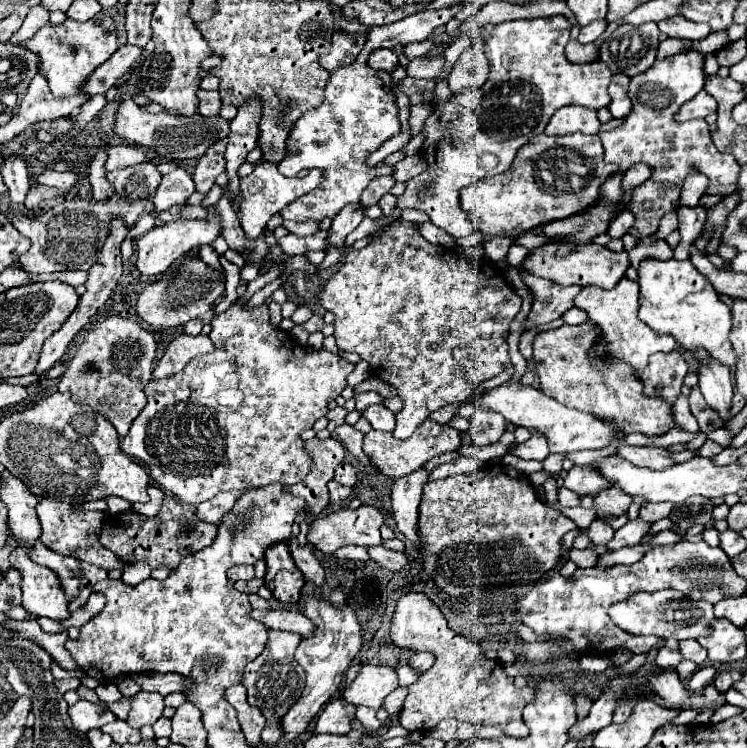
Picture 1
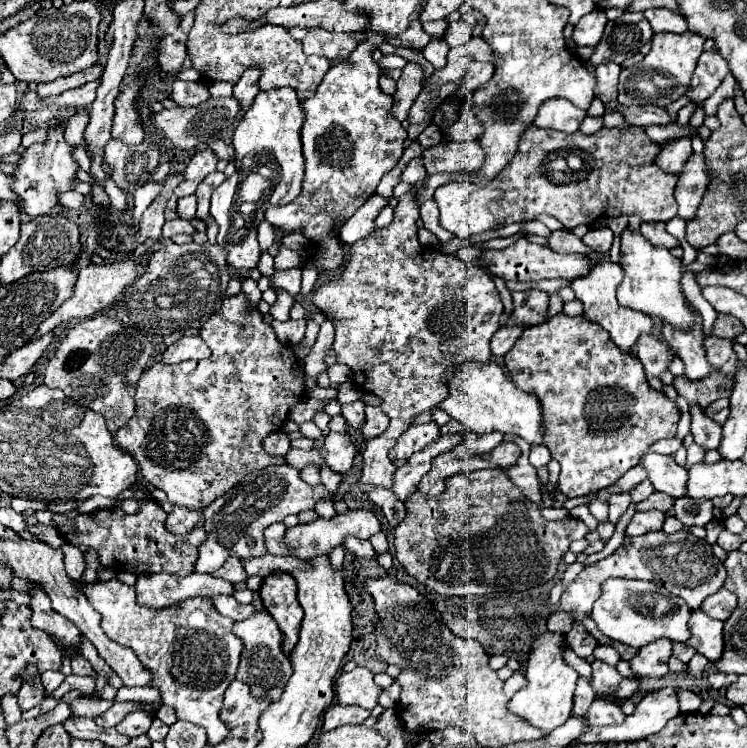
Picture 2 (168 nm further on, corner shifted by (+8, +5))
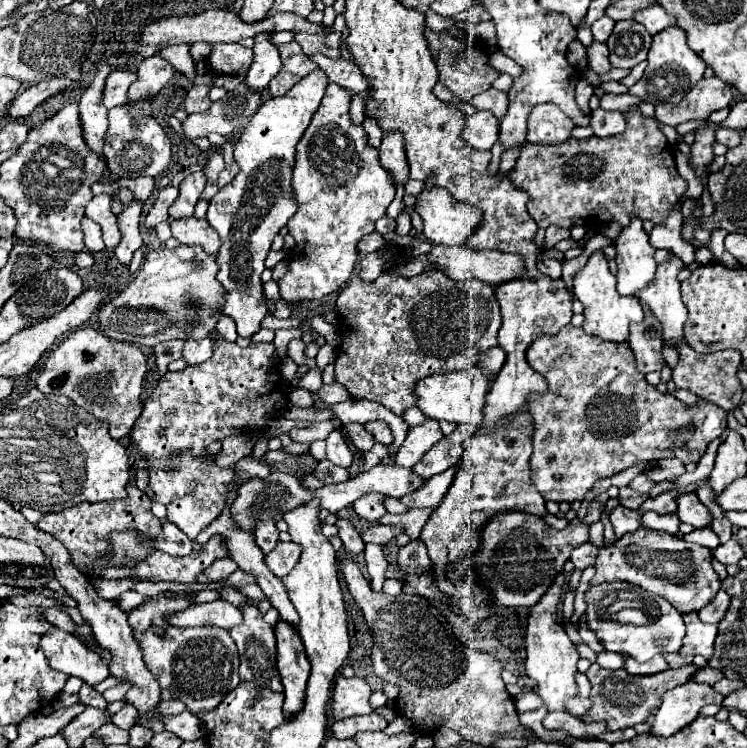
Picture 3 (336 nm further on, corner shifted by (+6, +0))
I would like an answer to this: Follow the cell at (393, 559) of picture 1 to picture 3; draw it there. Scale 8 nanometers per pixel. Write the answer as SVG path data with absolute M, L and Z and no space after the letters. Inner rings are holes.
M338 519L336 527L338 527L338 533L340 533L340 537L342 537L344 549L346 549L348 553L352 553L352 555L364 553L364 541L360 539L358 531L356 531L346 519Z

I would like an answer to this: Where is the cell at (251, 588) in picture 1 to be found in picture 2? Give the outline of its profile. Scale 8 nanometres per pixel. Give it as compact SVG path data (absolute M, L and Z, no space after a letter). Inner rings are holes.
M140 574L136 580L136 600L146 608L166 608L194 596L234 594L230 582L210 574L190 574L186 578L170 574Z

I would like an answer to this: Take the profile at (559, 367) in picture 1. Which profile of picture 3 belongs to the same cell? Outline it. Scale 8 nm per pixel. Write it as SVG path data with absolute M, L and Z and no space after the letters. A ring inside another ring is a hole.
M566 325L552 337L538 337L528 347L526 359L530 367L548 381L546 393L528 397L528 407L534 417L530 477L546 501L582 501L596 481L612 477L644 459L658 461L664 457L680 457L684 463L696 463L706 451L706 445L720 437L728 427L728 413L724 409L708 401L688 407L674 395L662 395L656 387L648 385L644 375L636 369L636 357L632 357L628 343L604 341L584 333L582 327Z

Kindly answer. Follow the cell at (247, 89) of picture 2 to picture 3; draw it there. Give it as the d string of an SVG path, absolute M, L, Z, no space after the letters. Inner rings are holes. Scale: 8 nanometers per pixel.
M260 33L260 35L256 35L254 63L248 69L242 83L248 85L248 89L252 89L252 91L264 91L268 87L268 83L272 81L272 77L280 71L280 67L282 67L282 63L280 63L276 45L272 45L268 41L268 33Z

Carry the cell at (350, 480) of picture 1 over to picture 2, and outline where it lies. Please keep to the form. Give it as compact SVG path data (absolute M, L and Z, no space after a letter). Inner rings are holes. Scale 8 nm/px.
M330 432L324 440L324 460L326 464L340 474L346 474L352 468L356 448L348 434Z

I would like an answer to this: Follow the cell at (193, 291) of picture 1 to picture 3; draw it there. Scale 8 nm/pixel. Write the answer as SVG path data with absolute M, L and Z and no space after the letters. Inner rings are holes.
M180 245L176 249L152 249L146 255L140 267L140 273L134 277L134 281L130 281L130 285L122 293L112 297L102 307L98 315L100 333L112 339L118 339L118 341L140 345L140 347L154 347L170 339L208 337L210 329L214 331L218 319L222 317L220 305L224 303L224 287L220 285L220 281L216 281L216 273L218 273L216 255L206 253L202 247Z

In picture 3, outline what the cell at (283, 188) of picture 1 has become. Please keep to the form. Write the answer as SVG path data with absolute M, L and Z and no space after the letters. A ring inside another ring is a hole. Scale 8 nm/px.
M316 69L314 73L310 73L308 77L304 77L300 83L296 83L296 87L292 91L288 91L282 97L270 97L266 99L260 109L254 113L254 117L250 119L250 123L236 135L232 137L232 145L234 145L234 159L240 167L238 175L226 185L222 187L210 201L208 207L208 223L218 231L222 247L218 249L218 257L216 261L220 261L220 271L218 271L218 281L224 285L226 289L226 303L224 303L224 313L230 315L236 321L236 329L238 335L242 337L250 337L260 329L260 321L264 319L264 315L268 313L268 307L262 303L262 281L260 275L264 271L264 259L270 251L270 245L274 241L274 237L278 235L278 231L286 225L286 221L296 213L298 205L292 193L292 169L296 163L296 143L302 139L306 127L312 121L312 115L316 113L320 99L324 95L324 89L328 85L328 77L322 69ZM250 215L256 217L256 227L252 227L252 231L244 231L234 247L234 217L238 219L248 219Z

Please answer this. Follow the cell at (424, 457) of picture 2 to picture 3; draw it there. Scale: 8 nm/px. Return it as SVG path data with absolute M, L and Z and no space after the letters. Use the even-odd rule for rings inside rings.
M456 425L456 429L440 439L436 445L432 445L432 449L420 459L420 463L412 469L418 477L422 479L430 479L432 475L438 475L450 467L454 467L462 455L462 443L476 431L476 425Z

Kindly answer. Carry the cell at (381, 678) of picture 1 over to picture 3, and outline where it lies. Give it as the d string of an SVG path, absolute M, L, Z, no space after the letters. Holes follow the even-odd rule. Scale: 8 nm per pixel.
M338 677L334 695L332 695L332 715L334 719L346 719L354 715L368 715L372 713L370 705L372 689L364 679L352 677Z

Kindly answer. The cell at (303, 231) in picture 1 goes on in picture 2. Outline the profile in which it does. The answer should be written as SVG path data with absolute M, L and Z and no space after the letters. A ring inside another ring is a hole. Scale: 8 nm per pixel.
M266 220L258 226L258 242L260 242L262 252L268 252L268 248L274 244L274 228Z

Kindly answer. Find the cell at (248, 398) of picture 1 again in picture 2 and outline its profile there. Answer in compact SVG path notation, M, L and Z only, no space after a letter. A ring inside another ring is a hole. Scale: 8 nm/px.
M244 294L224 298L220 310L200 328L204 342L212 350L210 358L186 360L180 364L158 362L148 368L134 394L136 412L116 432L118 446L136 460L148 484L166 492L172 506L188 510L206 508L212 500L224 496L248 472L284 462L284 458L268 456L262 442L270 432L282 428L288 418L288 410L302 400L306 374L294 356L294 350L276 340L272 326L264 324L262 314L258 310L252 310L254 314L246 314L246 308L248 304Z

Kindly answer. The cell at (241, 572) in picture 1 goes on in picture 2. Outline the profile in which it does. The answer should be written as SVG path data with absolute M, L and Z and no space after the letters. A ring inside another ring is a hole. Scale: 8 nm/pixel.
M230 556L230 558L224 562L224 566L214 572L214 576L224 578L224 580L228 580L228 582L232 582L232 584L246 580L246 572L244 572L244 568L242 568L242 562L240 562L238 558L234 558L234 556Z

